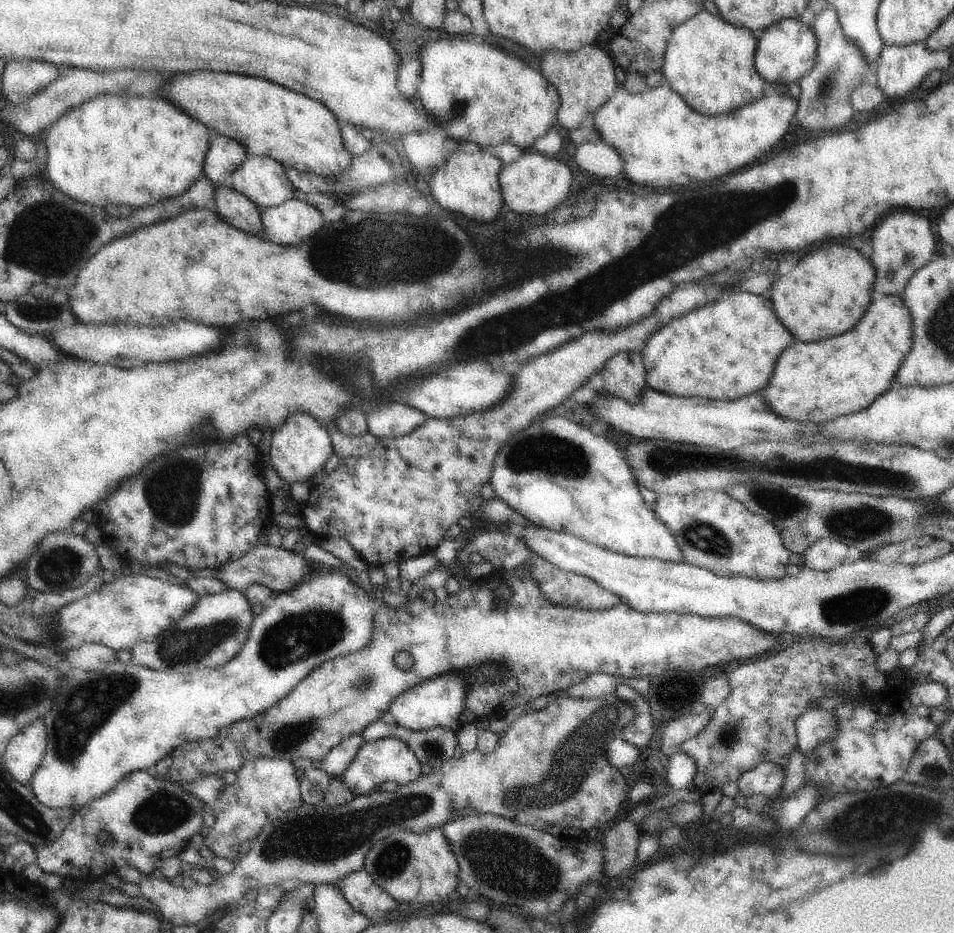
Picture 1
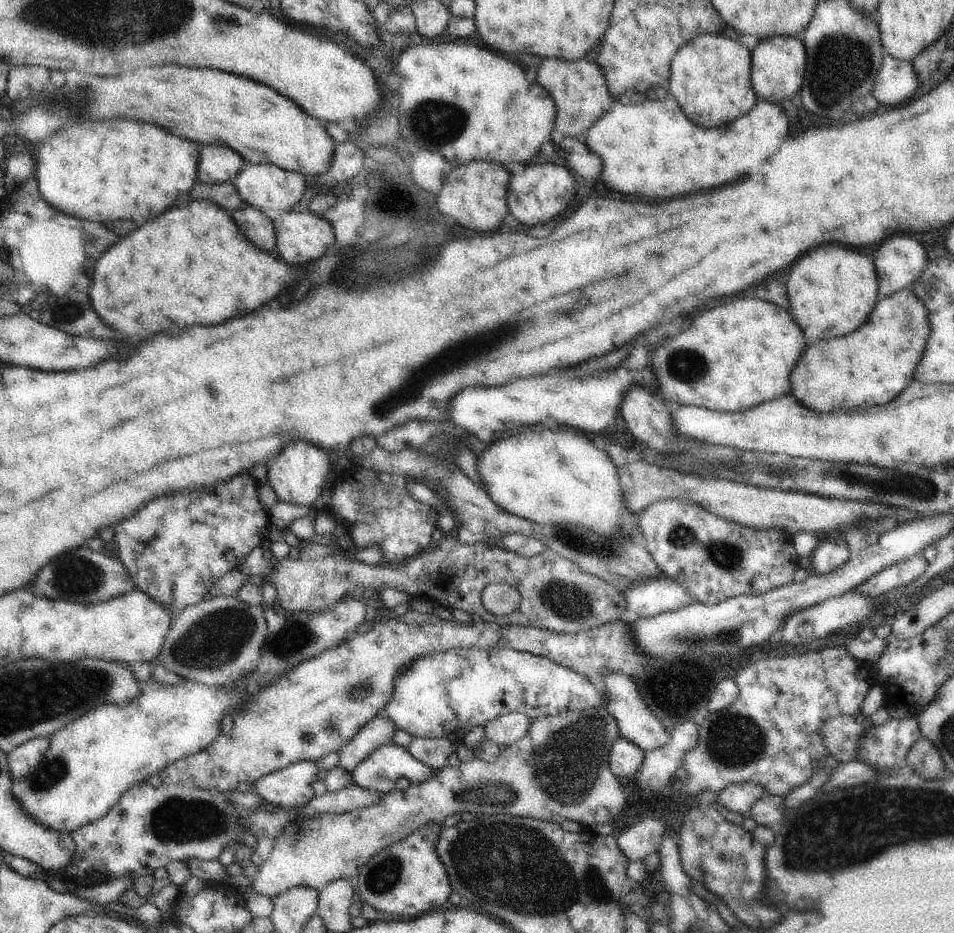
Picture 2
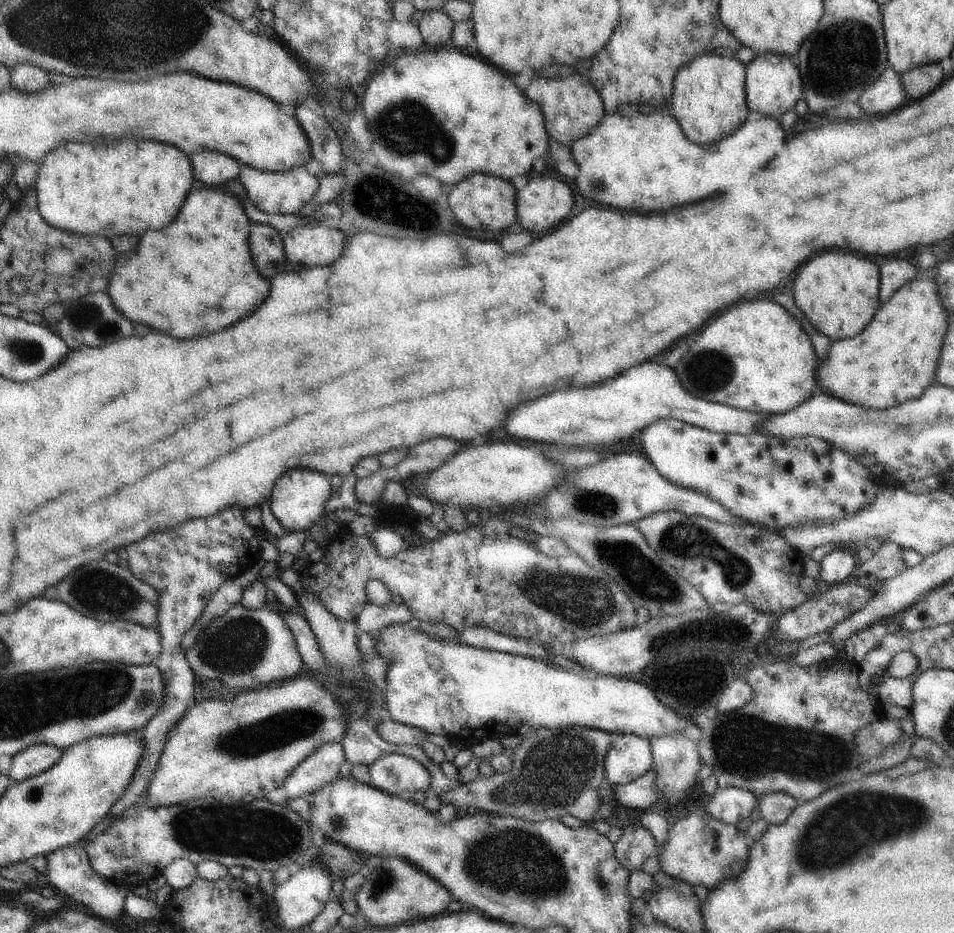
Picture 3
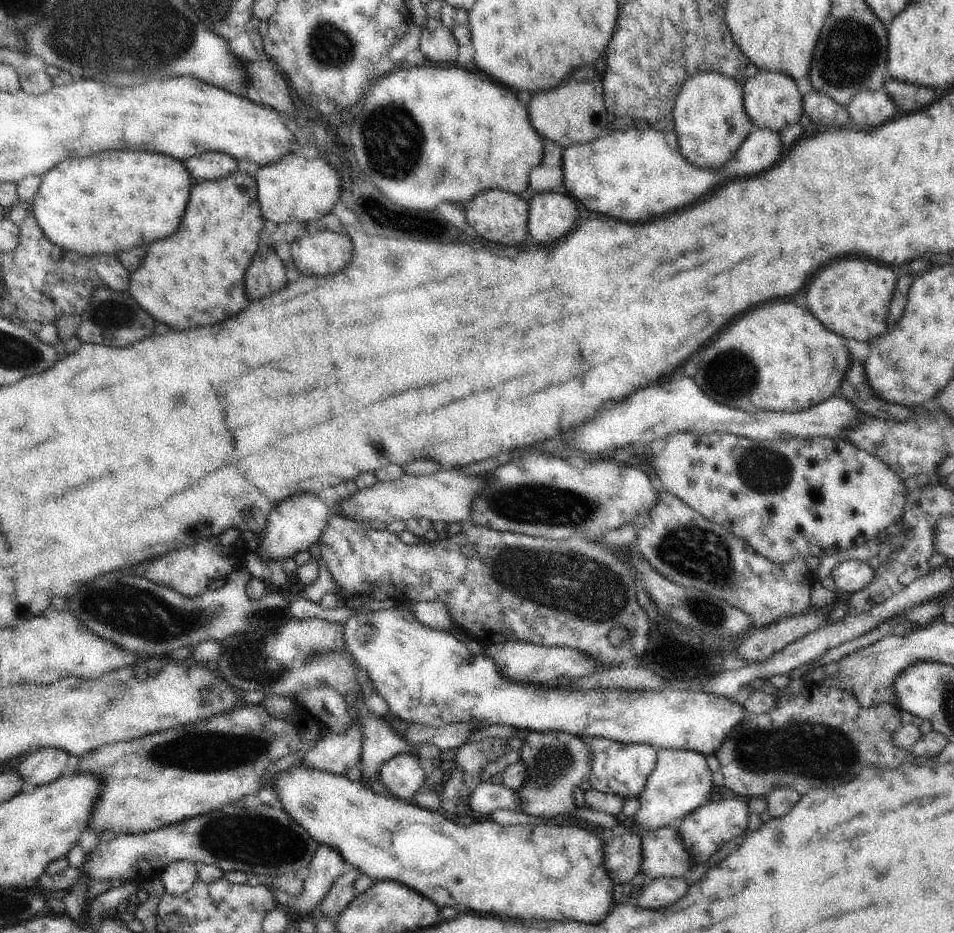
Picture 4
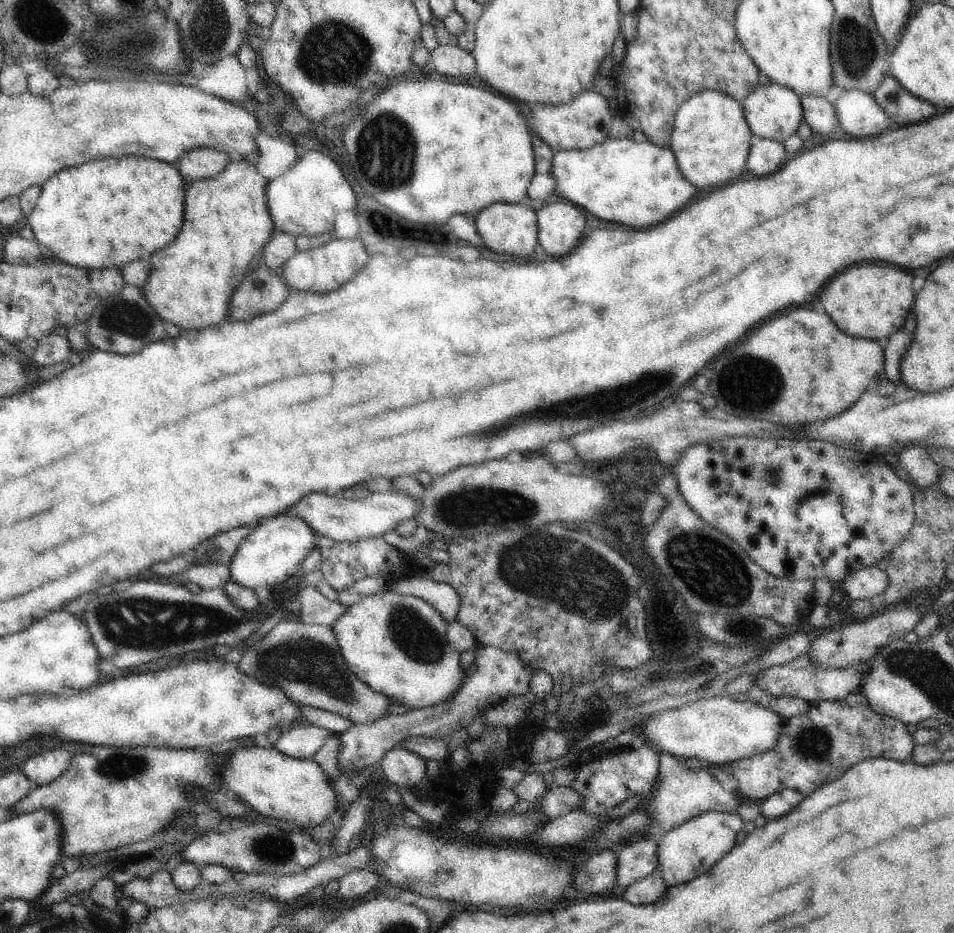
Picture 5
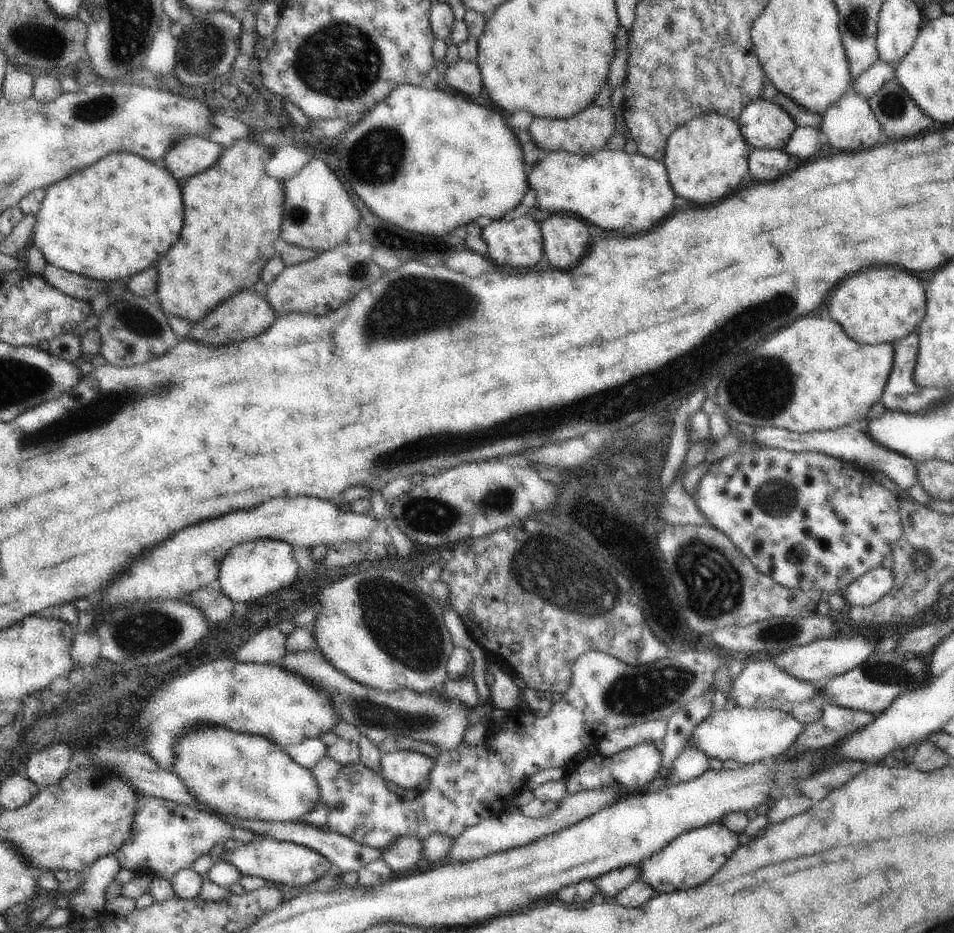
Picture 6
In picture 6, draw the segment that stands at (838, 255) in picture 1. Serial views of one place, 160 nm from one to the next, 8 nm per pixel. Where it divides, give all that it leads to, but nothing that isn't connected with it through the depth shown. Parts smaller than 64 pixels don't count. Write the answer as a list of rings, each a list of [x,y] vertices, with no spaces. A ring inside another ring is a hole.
[[[872,268],[870,272],[860,272],[856,276],[846,278],[836,290],[838,292],[832,298],[832,306],[828,306],[830,318],[836,320],[844,328],[848,338],[863,345],[896,344],[900,339],[906,338],[913,330],[917,330],[927,311],[926,286],[922,286],[922,282],[916,276],[902,272],[898,268],[880,268],[880,270]]]

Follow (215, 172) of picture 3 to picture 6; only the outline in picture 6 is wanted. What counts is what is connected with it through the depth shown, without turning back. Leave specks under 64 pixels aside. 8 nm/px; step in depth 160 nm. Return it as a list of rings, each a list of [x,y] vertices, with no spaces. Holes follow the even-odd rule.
[[[200,135],[182,137],[160,162],[164,162],[177,181],[186,181],[214,165],[222,149],[218,143]]]

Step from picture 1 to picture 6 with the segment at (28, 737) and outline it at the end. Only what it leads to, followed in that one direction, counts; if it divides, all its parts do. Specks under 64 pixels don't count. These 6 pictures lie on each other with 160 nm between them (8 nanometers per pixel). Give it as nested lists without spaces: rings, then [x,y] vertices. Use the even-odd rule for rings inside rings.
[[[50,743],[44,750],[30,756],[26,767],[27,777],[40,788],[56,784],[68,773],[73,751],[66,743]]]

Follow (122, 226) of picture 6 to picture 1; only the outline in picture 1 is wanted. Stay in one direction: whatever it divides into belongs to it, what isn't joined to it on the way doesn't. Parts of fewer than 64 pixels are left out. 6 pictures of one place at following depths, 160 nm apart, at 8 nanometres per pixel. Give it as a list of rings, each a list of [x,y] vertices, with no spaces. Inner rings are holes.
[[[111,92],[110,95],[101,95],[100,97],[93,98],[93,100],[89,100],[81,107],[76,107],[68,111],[46,132],[44,144],[47,148],[48,158],[43,175],[48,178],[58,190],[61,190],[64,194],[67,194],[70,198],[78,202],[90,204],[90,206],[94,204],[94,206],[98,206],[98,208],[106,208],[108,204],[120,204],[120,206],[126,204],[126,206],[138,208],[138,206],[146,206],[146,204],[152,206],[152,204],[156,204],[156,202],[160,202],[160,200],[180,196],[198,180],[199,176],[203,173],[203,162],[209,149],[210,134],[208,134],[206,126],[202,126],[201,122],[192,120],[189,116],[186,116],[186,113],[180,112],[178,107],[174,108],[174,106],[166,102],[166,100],[128,98],[125,96],[116,96]]]

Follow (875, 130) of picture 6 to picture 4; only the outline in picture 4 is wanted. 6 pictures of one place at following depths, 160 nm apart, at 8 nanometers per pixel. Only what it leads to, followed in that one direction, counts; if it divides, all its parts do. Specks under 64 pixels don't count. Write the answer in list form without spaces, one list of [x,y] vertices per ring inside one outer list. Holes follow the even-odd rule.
[[[883,87],[855,94],[843,107],[850,114],[852,122],[860,128],[882,126],[896,114],[894,103]]]

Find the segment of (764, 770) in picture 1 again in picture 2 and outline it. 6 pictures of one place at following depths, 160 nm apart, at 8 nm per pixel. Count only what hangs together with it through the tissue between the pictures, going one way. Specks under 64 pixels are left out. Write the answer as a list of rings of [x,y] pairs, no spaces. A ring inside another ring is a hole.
[[[732,783],[717,793],[717,802],[726,810],[747,816],[749,810],[765,794],[763,788],[756,783]]]

